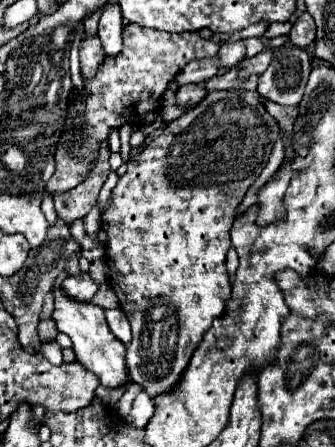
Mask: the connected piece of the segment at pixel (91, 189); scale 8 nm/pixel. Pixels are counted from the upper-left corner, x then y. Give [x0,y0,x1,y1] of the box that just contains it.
[53,144,109,224]

